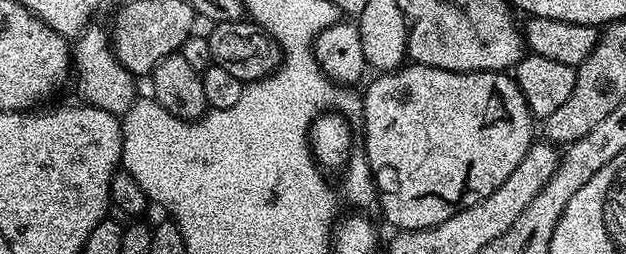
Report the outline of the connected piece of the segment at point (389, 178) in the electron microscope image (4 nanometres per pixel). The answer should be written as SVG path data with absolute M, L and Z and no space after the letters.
M405 64L399 70L380 72L375 77L376 79L369 84L368 91L363 91L362 94L362 123L364 122L364 150L362 150L362 154L370 164L372 176L376 179L376 189L382 195L382 202L384 198L384 218L390 225L396 226L397 231L425 230L431 226L437 226L450 220L450 216L454 216L465 206L473 206L482 199L489 198L504 183L506 176L510 176L510 172L514 172L514 168L518 168L522 164L522 160L532 147L534 115L529 110L515 77L511 73L495 70L460 73L438 70L432 66Z

